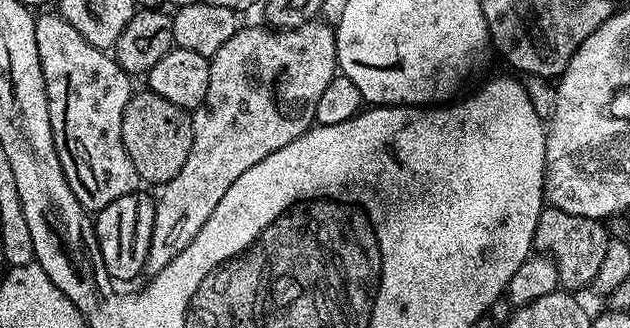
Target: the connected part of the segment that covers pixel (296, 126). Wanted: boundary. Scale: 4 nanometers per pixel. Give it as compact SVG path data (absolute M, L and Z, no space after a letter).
M313 21L298 29L277 31L267 25L260 27L241 26L218 49L218 53L210 56L210 89L206 89L206 101L195 108L192 115L192 144L190 157L186 157L186 165L169 183L159 188L160 195L155 196L154 233L150 233L150 253L146 253L144 275L151 277L162 273L194 237L198 237L198 229L210 221L210 213L222 201L222 196L246 169L258 165L262 157L270 157L270 153L278 153L282 145L290 145L302 133L306 133L316 123L318 97L330 85L333 75L337 74L336 66L336 32L321 21Z

